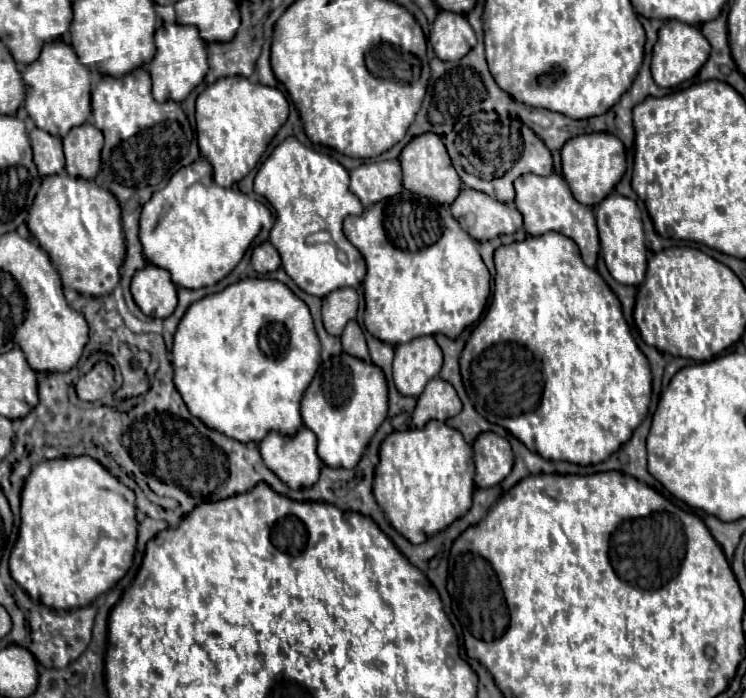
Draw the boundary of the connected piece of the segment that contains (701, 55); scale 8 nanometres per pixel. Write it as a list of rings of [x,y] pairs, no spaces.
[[[667,20],[661,30],[659,30],[659,38],[653,46],[653,56],[651,56],[651,74],[655,78],[655,82],[663,88],[671,88],[677,86],[685,80],[691,80],[699,68],[705,64],[707,56],[709,56],[709,42],[707,38],[701,34],[699,28],[689,26],[689,24],[681,24],[679,20]]]

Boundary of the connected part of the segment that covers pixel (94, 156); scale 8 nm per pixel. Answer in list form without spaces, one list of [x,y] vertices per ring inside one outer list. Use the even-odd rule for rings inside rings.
[[[91,122],[71,128],[69,134],[63,138],[65,170],[71,176],[87,180],[95,178],[101,166],[101,148],[103,136]]]

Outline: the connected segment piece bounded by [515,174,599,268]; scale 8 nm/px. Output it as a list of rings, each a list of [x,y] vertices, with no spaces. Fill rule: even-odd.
[[[523,174],[515,180],[515,206],[525,218],[525,230],[531,236],[541,236],[545,232],[561,232],[575,240],[575,244],[581,250],[583,262],[587,266],[595,266],[597,254],[599,254],[599,236],[597,236],[597,226],[595,226],[595,216],[589,206],[579,204],[563,176],[559,174],[549,174],[549,176],[537,176],[537,174]]]

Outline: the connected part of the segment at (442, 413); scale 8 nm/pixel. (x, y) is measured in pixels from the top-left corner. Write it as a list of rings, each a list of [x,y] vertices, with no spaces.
[[[433,378],[425,386],[425,392],[417,398],[417,406],[413,412],[413,426],[423,428],[427,420],[447,420],[461,412],[461,400],[455,388],[441,380]]]

